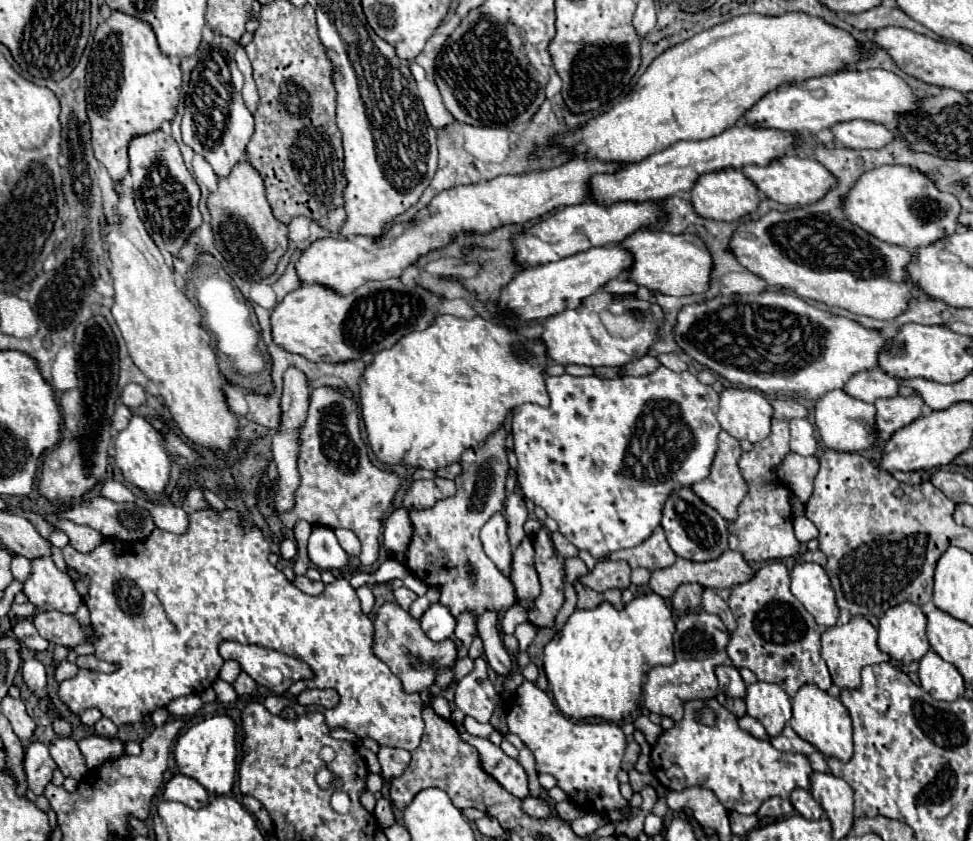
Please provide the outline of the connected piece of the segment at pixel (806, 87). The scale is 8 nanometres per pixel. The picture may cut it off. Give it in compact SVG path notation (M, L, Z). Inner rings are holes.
M865 70L865 72L837 72L819 78L809 78L801 84L781 84L767 92L757 104L745 112L745 122L753 128L775 128L791 134L819 134L837 122L847 120L869 120L889 124L895 128L897 116L919 108L919 98L913 96L911 88L893 72L887 70ZM813 90L823 90L821 98L813 96Z

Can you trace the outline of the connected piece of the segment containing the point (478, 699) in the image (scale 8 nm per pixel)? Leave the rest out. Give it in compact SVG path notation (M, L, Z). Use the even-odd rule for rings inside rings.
M475 662L475 670L455 688L455 704L463 714L477 722L489 722L493 710L501 706L501 696L493 684L489 684L487 666L477 666Z

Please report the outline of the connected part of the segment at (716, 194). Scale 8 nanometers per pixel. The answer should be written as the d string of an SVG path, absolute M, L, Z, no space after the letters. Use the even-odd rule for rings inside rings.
M727 168L719 172L701 174L691 190L691 204L701 218L711 220L723 220L723 222L735 222L747 214L751 214L759 206L759 192L753 182L749 182L741 170Z

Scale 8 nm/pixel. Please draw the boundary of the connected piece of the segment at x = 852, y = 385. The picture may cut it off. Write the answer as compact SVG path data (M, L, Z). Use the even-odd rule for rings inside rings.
M879 368L875 370L865 370L859 372L857 376L853 376L847 384L845 384L845 392L853 398L859 398L863 402L875 402L879 398L891 398L897 396L899 392L899 380L893 376L885 376L885 372L881 372Z

